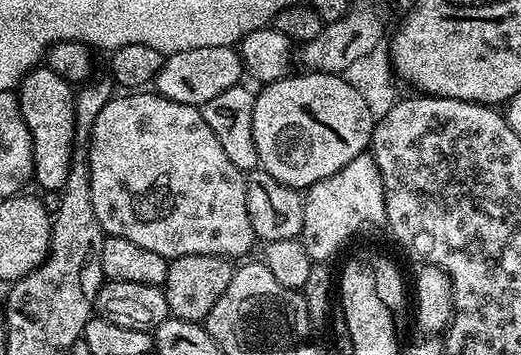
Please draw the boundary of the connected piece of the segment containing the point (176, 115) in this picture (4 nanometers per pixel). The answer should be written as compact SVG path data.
M157 93L118 94L100 109L88 144L92 209L103 232L152 249L167 261L185 255L248 254L256 244L256 236L248 217L246 175L228 161L201 110L180 101L168 101Z

